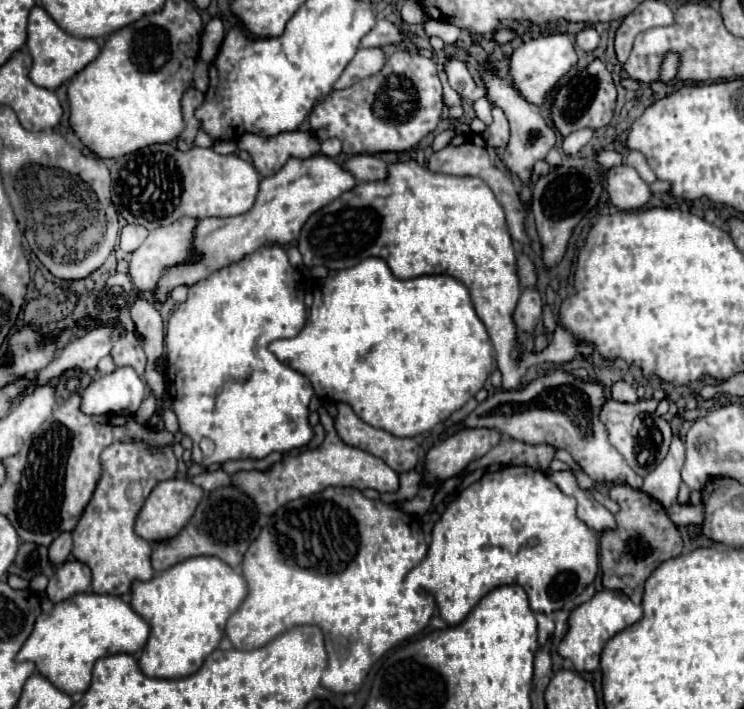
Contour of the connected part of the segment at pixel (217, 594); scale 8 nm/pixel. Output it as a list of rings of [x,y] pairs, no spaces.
[[[213,556],[187,558],[149,582],[135,582],[131,606],[151,626],[151,636],[139,658],[145,676],[185,678],[197,672],[205,656],[219,646],[225,624],[245,600],[245,592],[245,578]]]

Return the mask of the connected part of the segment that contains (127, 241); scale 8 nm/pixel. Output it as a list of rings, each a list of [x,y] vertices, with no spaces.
[[[127,224],[121,232],[121,244],[119,248],[125,250],[125,252],[135,252],[143,242],[145,242],[145,236],[149,234],[147,228],[141,228],[141,226],[131,226]]]

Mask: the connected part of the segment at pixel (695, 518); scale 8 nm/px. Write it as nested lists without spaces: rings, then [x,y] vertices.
[[[673,504],[667,508],[667,514],[669,518],[675,522],[675,524],[683,524],[683,526],[689,526],[689,524],[701,524],[703,522],[703,506],[681,506],[681,504]]]

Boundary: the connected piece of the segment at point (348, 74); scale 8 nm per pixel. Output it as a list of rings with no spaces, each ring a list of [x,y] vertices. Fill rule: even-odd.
[[[359,48],[355,58],[347,64],[347,68],[339,76],[339,80],[333,84],[333,88],[343,90],[343,88],[349,88],[357,80],[377,74],[385,66],[385,60],[387,60],[387,56],[385,56],[383,48]]]

